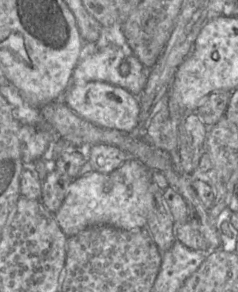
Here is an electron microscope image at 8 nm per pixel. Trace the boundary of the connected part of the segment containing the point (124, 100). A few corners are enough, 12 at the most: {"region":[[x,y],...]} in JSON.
{"region":[[99,81],[72,85],[79,117],[123,133],[139,128],[139,98]]}

